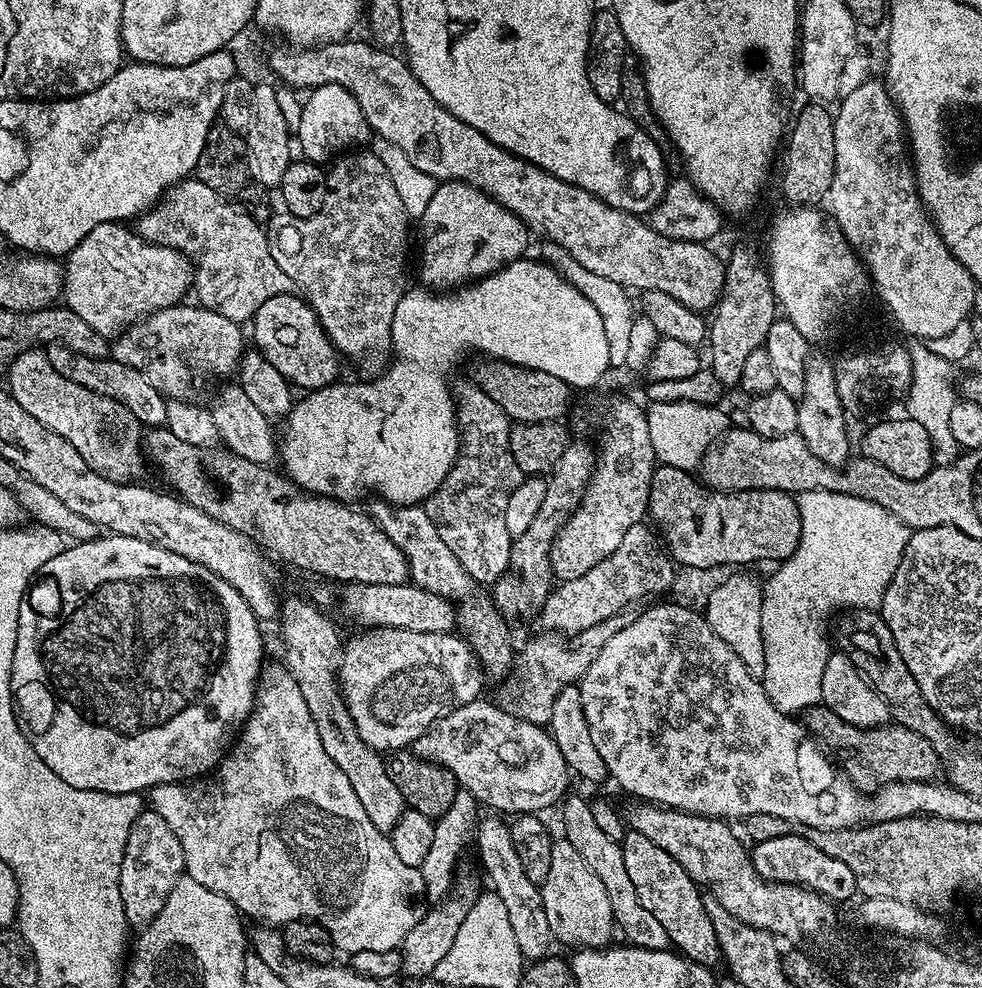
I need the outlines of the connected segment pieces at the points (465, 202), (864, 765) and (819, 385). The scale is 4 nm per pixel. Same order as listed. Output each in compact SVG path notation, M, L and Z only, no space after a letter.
M446 180L437 183L434 198L430 198L430 202L426 206L426 214L419 217L420 224L420 280L419 283L429 290L456 290L461 286L467 285L469 282L475 282L483 277L491 276L493 272L504 267L505 264L519 260L525 255L524 247L528 244L528 236L530 237L530 229L527 224L523 224L517 216L510 210L503 208L497 200L492 200L486 193L479 192L474 186L464 184L460 180Z
M817 706L803 713L802 723L862 794L873 794L888 783L903 780L931 781L935 772L942 768L940 755L922 734L914 734L914 730L906 730L906 726L895 722L876 728L859 728L834 714L834 710Z
M813 355L805 363L804 392L799 397L796 409L798 410L798 434L808 443L813 454L824 464L840 466L849 459L848 432L844 429L846 413L842 402L838 398L836 389L836 371L833 365L828 365L822 357Z

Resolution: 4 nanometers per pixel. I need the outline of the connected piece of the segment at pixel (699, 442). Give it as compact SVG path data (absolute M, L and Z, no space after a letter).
M651 401L646 408L645 416L649 427L650 444L660 464L683 468L697 469L702 463L713 442L727 427L726 418L719 407L707 404L694 404L688 401L678 403Z

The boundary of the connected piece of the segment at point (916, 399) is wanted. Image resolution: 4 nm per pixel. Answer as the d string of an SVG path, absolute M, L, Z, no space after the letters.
M913 339L908 353L912 363L912 377L906 393L907 419L918 422L918 426L924 427L926 434L930 434L935 463L950 464L962 452L960 445L954 442L954 434L950 431L950 410L958 399L957 365L946 358L938 358L938 354L934 354L934 350L930 350L927 343L922 340Z

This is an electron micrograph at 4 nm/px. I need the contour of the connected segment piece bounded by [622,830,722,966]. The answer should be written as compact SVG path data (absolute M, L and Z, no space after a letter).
M631 830L625 833L622 859L626 862L626 871L630 873L630 882L634 882L638 902L646 906L646 910L650 910L650 914L654 914L654 918L658 918L659 924L666 929L669 945L696 964L713 966L721 963L720 944L716 941L714 926L704 905L705 897L700 896L701 889L696 881L688 877L686 870L682 870L682 866L670 858L666 850L654 846L650 838Z

